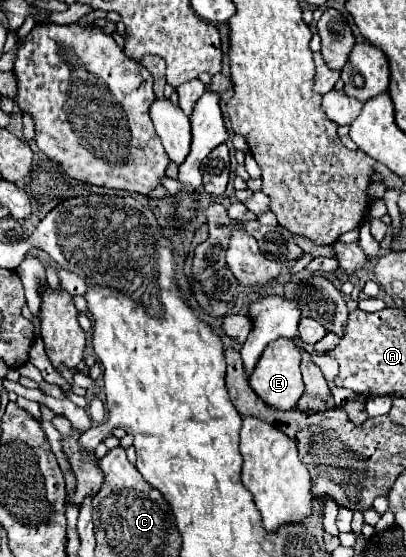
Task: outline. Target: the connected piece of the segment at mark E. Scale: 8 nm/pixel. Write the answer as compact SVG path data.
M277 338L263 350L261 358L257 360L257 364L249 376L249 384L255 390L255 394L261 400L265 400L269 406L275 406L279 410L291 410L291 408L295 408L297 400L305 392L299 362L301 362L301 354L297 354L297 348L293 346L293 342L289 338Z

